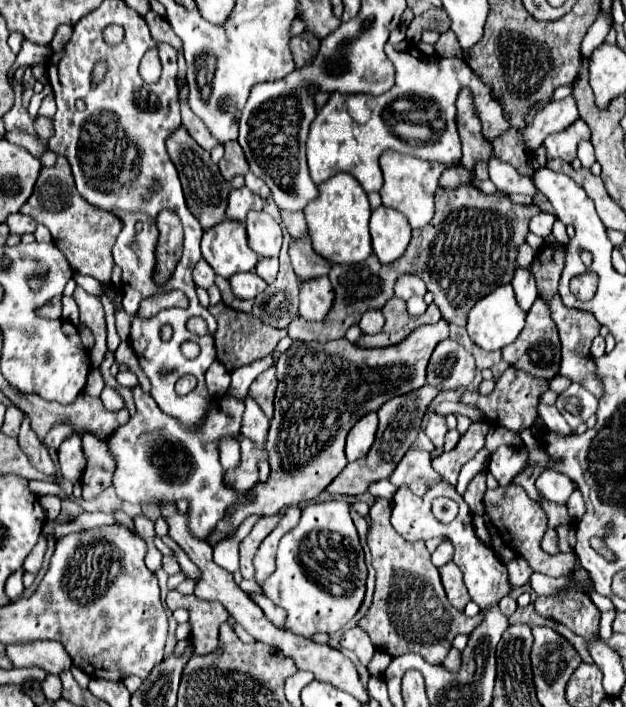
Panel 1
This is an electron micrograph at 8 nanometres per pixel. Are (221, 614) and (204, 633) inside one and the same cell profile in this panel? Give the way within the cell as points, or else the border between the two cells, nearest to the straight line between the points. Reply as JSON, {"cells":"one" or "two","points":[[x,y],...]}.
{"cells":"one","points":[[208,620]]}

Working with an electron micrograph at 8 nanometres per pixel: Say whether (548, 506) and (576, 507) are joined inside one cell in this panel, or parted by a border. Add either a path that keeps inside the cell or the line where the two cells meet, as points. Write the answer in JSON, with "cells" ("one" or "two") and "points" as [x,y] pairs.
{"cells":"two","points":[[567,506],[570,518],[572,518],[573,522]]}

